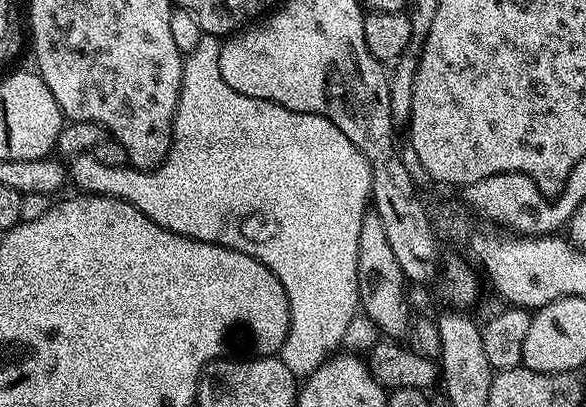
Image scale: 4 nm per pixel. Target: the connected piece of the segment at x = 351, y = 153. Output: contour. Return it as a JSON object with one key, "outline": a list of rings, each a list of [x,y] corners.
{"outline":[[[204,34],[201,42],[197,42],[196,49],[184,55],[181,90],[171,131],[171,149],[158,166],[150,170],[130,166],[114,168],[97,162],[97,158],[93,158],[91,153],[83,152],[70,161],[69,180],[72,185],[75,183],[79,187],[76,189],[80,193],[92,196],[112,196],[129,202],[134,208],[141,210],[145,218],[157,222],[157,226],[173,234],[181,234],[201,242],[213,242],[217,246],[235,248],[241,254],[249,254],[257,262],[265,265],[281,282],[291,315],[287,337],[279,347],[277,355],[285,362],[285,366],[289,366],[289,370],[296,378],[306,378],[312,376],[323,363],[340,351],[339,343],[346,338],[347,327],[354,322],[355,312],[357,316],[360,311],[359,287],[357,286],[357,242],[361,242],[361,222],[369,215],[371,204],[371,163],[365,158],[365,154],[361,154],[361,150],[357,150],[357,146],[353,146],[353,142],[349,142],[349,138],[345,138],[345,134],[341,134],[337,126],[333,126],[333,122],[329,122],[323,116],[289,110],[285,106],[268,100],[249,98],[249,94],[237,94],[237,90],[233,90],[233,86],[229,86],[229,82],[225,82],[225,78],[221,78],[219,73],[220,47],[220,37]]]}

